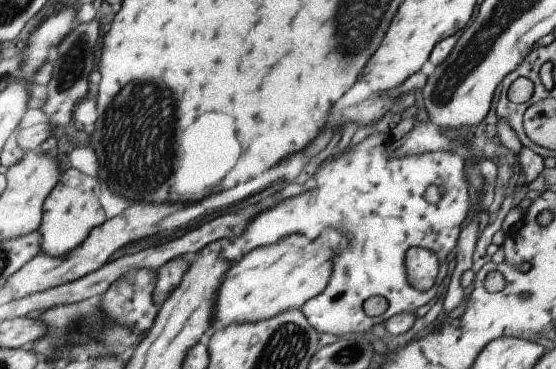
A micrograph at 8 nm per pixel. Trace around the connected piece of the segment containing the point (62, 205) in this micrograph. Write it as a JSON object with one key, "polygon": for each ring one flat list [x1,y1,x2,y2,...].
{"polygon":[[72,167,65,170,42,205,42,220,37,229,40,233,39,252,56,258,67,255,88,236,90,229,100,226,105,221,99,204,100,193,101,185,95,177,85,175]]}

